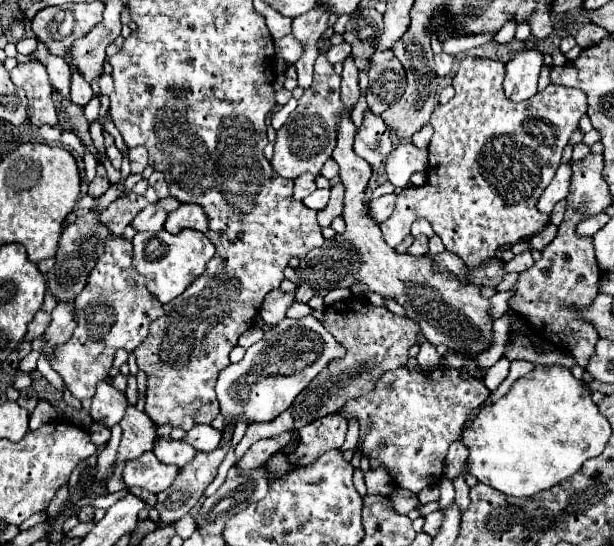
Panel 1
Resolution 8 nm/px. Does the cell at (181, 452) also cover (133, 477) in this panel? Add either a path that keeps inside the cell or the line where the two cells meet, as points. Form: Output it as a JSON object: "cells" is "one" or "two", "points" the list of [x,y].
{"cells":"two","points":[[153,450],[154,455],[156,455],[156,457],[162,463],[167,463],[168,465],[177,465],[179,468]]}

